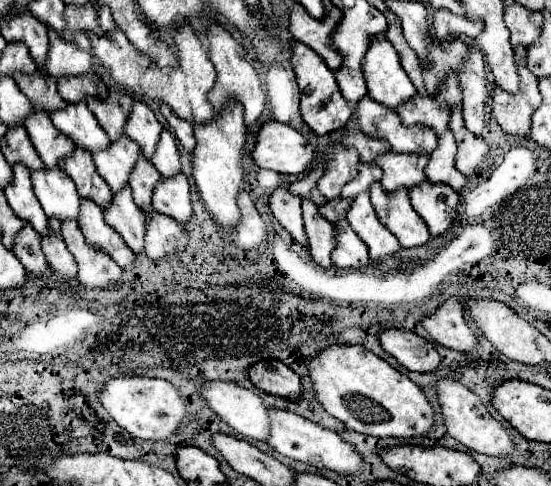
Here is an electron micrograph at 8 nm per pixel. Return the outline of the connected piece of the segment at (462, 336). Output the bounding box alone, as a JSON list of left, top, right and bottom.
[422,298,478,352]

